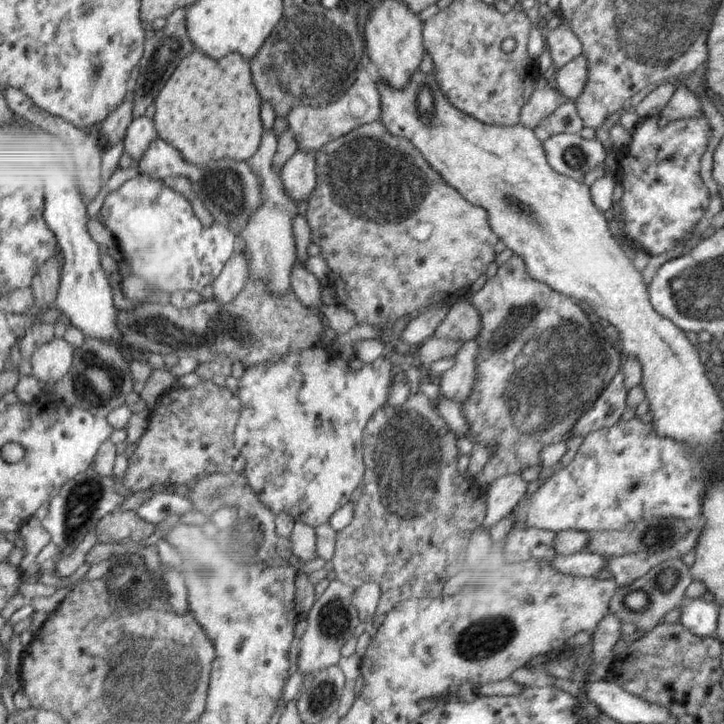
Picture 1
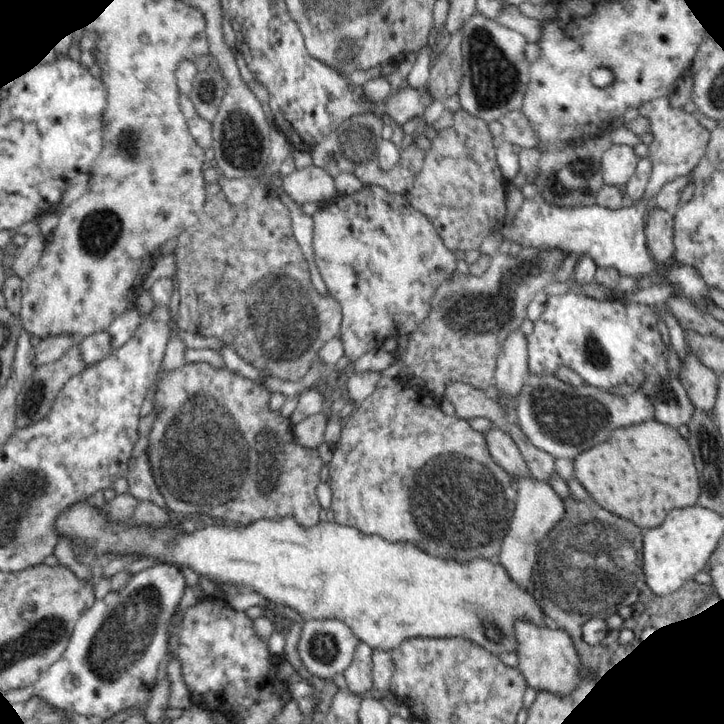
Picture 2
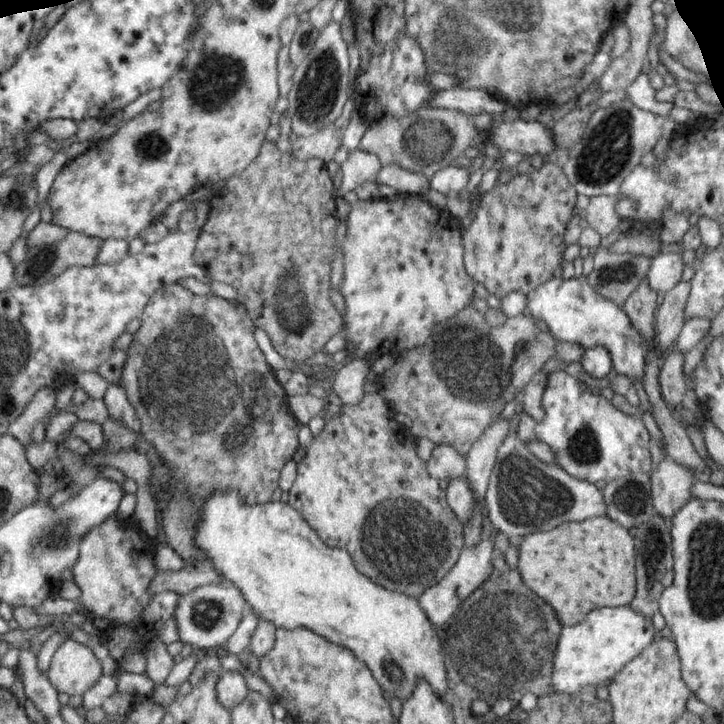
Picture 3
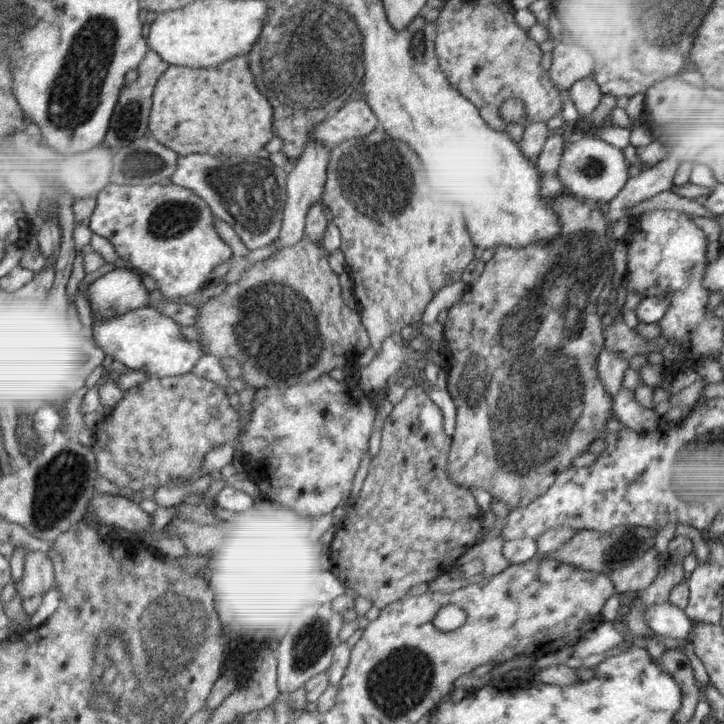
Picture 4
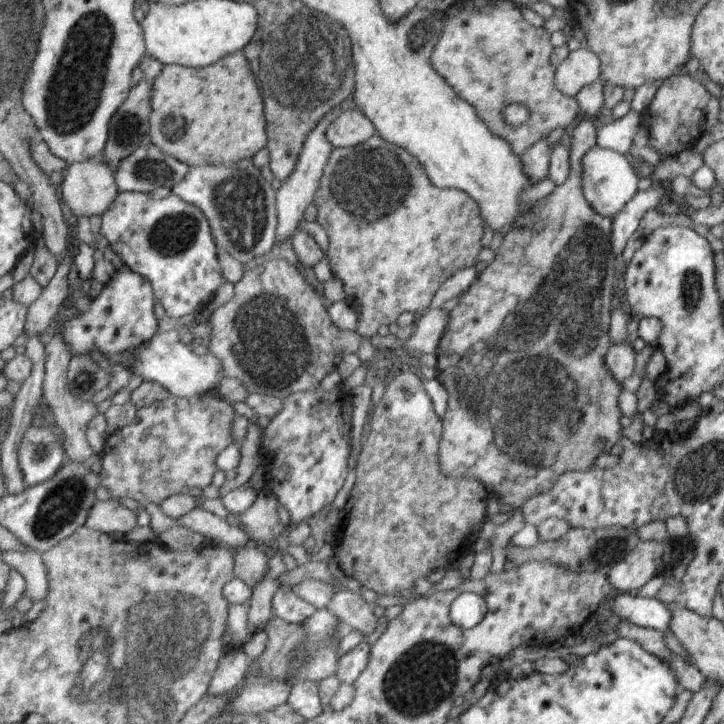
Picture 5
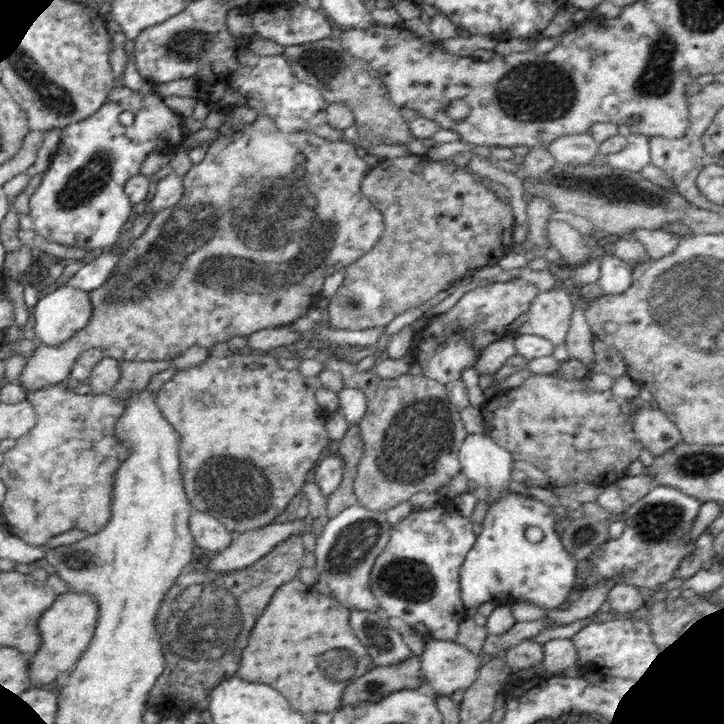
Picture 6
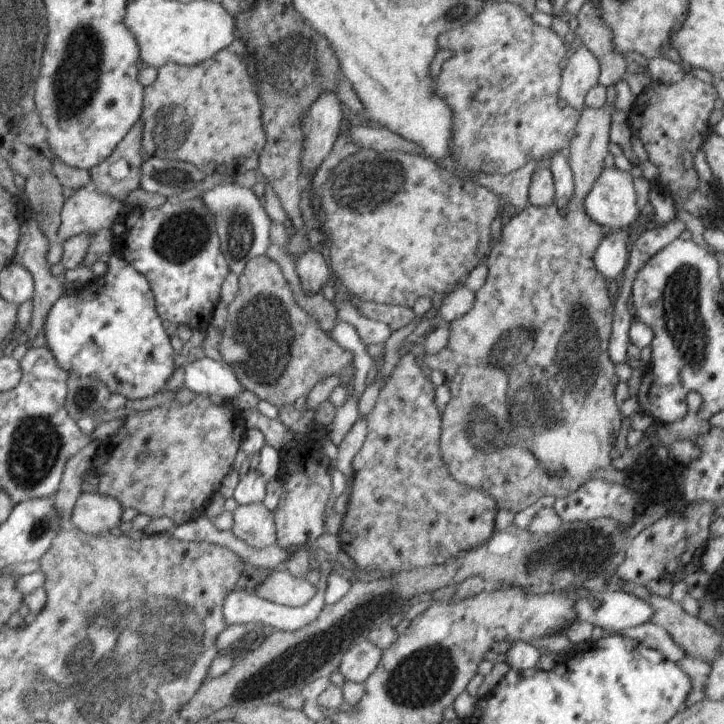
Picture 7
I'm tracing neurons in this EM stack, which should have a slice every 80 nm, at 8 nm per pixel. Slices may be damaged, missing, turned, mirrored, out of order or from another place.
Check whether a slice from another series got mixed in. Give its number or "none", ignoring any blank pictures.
none

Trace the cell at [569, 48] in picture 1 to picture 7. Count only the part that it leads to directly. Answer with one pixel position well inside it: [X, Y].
[581, 73]

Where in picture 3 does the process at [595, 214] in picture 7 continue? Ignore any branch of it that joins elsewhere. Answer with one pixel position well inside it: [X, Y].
[207, 615]

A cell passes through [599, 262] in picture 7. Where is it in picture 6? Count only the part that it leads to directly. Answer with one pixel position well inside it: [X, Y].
[90, 276]

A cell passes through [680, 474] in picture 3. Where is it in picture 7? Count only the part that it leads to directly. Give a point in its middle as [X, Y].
[88, 211]

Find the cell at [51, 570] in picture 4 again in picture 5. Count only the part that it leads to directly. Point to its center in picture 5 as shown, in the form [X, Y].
[31, 564]

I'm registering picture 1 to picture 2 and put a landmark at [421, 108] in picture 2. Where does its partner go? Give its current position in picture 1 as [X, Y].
[161, 523]

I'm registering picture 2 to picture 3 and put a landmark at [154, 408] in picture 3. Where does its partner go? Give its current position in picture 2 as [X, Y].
[180, 488]

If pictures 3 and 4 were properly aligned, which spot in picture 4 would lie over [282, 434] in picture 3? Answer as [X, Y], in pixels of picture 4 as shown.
[466, 321]

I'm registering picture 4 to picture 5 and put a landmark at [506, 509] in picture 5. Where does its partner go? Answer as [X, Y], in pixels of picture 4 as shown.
[502, 520]

